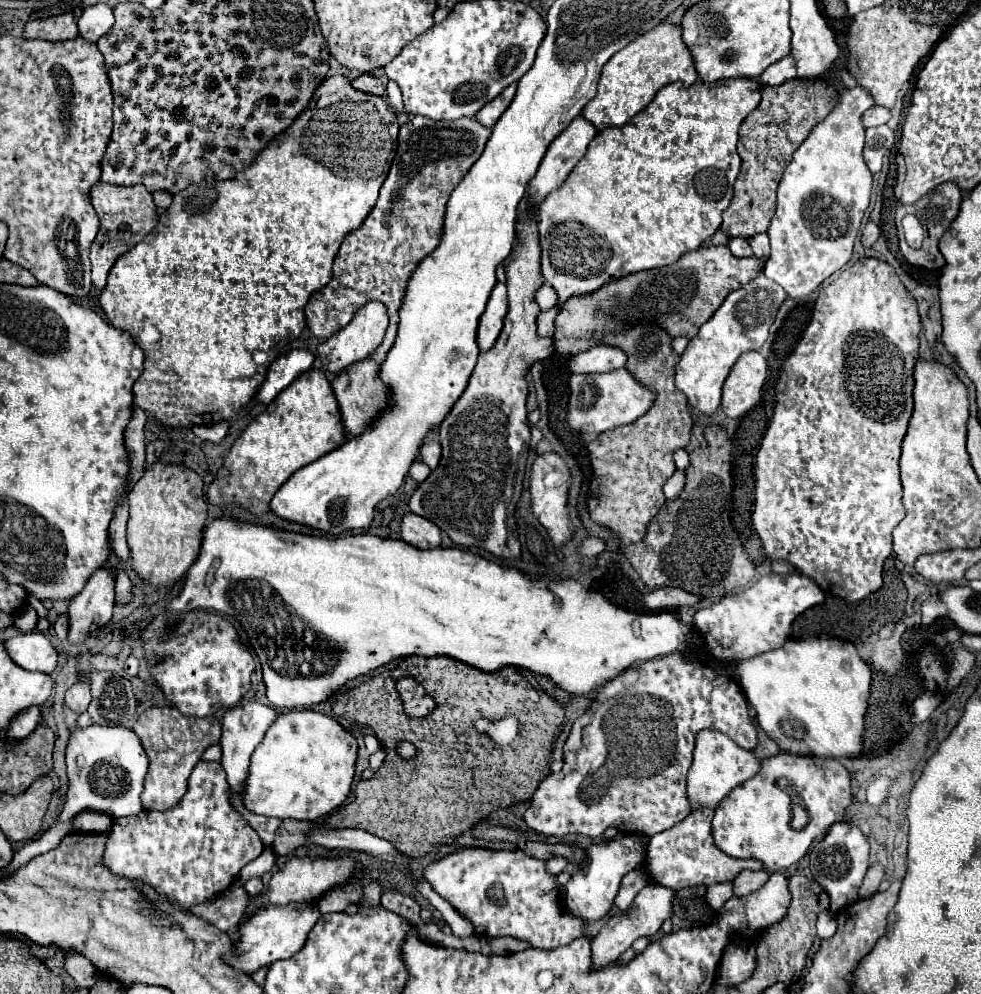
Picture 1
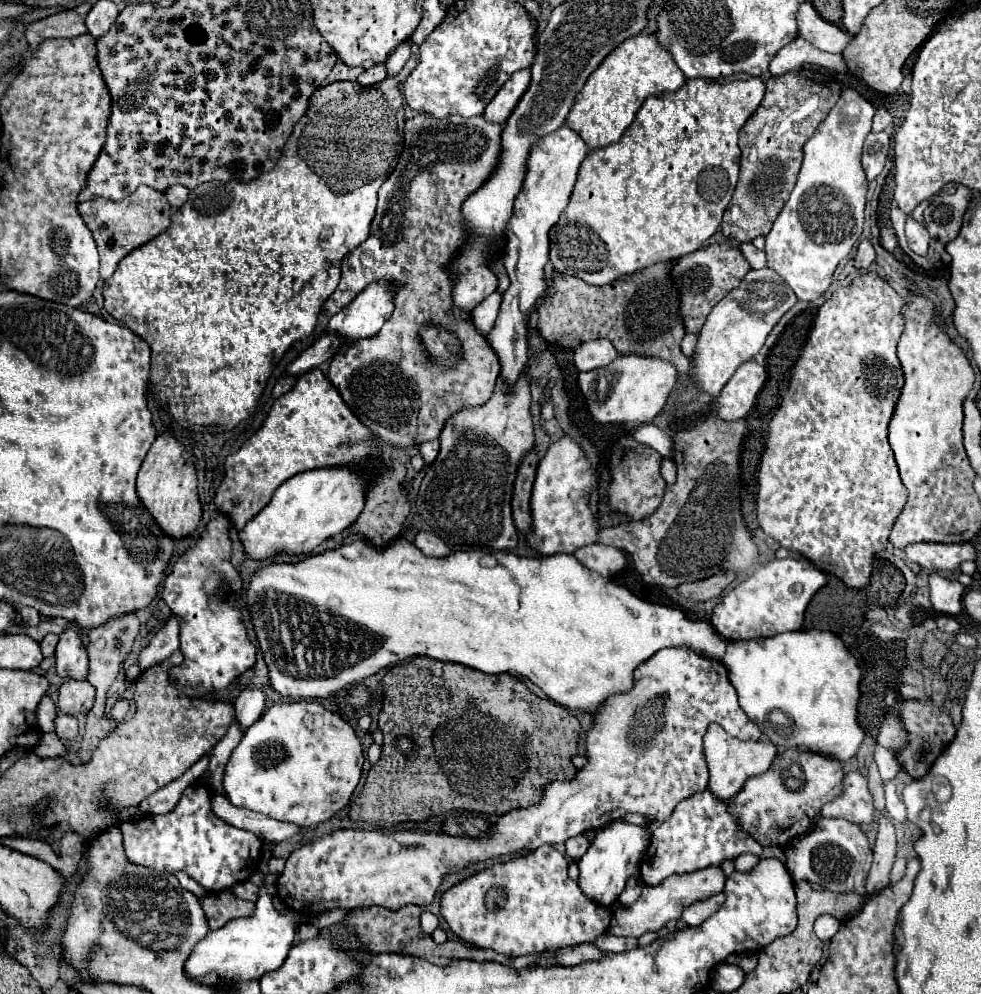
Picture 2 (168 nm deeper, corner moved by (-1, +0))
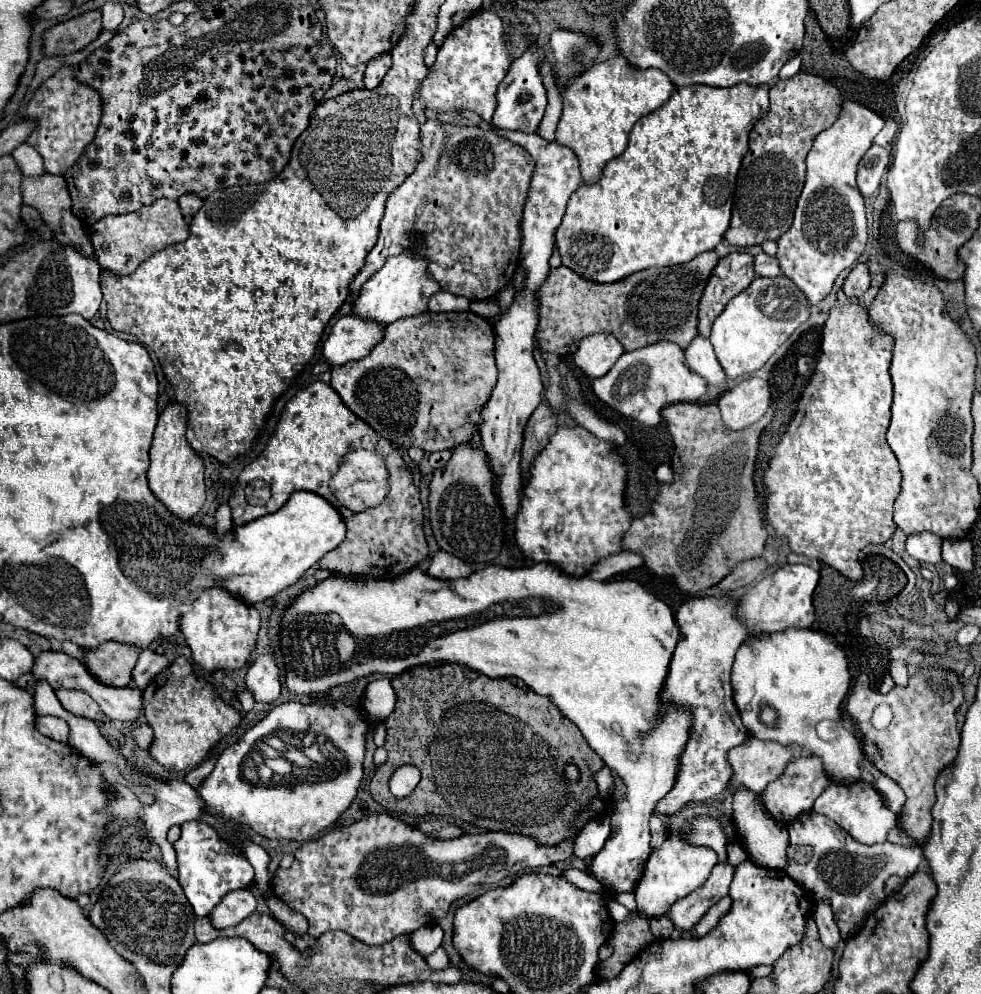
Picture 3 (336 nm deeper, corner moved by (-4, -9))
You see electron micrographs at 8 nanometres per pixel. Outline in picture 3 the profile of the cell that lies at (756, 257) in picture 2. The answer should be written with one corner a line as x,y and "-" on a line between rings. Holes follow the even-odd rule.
765,252
757,254
757,256
755,256
755,274
757,274
757,276
767,276
767,278
779,276
781,270
779,270
779,262
777,262
777,258
767,256

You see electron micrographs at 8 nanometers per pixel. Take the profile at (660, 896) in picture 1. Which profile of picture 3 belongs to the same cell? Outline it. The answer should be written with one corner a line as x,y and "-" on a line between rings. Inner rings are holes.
721,862
715,864
707,882
699,886
695,892
671,904
671,908
665,912
665,918
671,920
673,926
679,930
691,930
715,902
727,896
731,880
733,880
733,866

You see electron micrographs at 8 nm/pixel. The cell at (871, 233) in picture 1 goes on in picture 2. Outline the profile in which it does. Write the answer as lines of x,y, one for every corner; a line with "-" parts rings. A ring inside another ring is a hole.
864,239
864,241
860,241
860,245
858,245
856,257
854,257
854,267
856,267
856,269
866,269
866,267
870,267
870,263
874,261
874,257
876,257
876,253
874,253
870,241

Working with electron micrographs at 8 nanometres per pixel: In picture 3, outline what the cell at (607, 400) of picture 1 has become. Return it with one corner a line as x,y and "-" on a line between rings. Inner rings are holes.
659,342
635,352
625,352
605,376
593,380
593,392
621,416
633,418
645,426
659,426
665,406
699,400
707,392
707,384
687,368
683,348
671,342

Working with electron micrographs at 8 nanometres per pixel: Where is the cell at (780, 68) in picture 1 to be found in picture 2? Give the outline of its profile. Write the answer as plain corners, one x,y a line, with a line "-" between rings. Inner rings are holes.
796,37
792,43
788,43
770,63
770,73
772,75
784,75
788,71
798,71
802,69
806,63
810,65
822,65
834,71
844,73
846,71
846,63
842,59
840,53
824,53
816,47
812,47
808,41

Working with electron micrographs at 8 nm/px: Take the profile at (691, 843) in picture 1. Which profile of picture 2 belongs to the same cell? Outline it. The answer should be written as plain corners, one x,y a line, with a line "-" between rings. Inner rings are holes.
710,791
696,793
676,805
676,811
652,831
652,841
642,861
642,881
644,885
658,885
670,875
692,873
708,865
720,865
724,859
736,859
740,853
760,855
760,845
748,835
736,831
736,819
728,815
728,805
712,795

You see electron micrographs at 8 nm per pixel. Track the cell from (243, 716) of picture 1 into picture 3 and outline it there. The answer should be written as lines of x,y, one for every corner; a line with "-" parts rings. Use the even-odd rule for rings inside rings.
271,654
255,658
255,662
247,670
245,688
253,694
255,702
273,704
279,698
279,694
281,694
279,668

